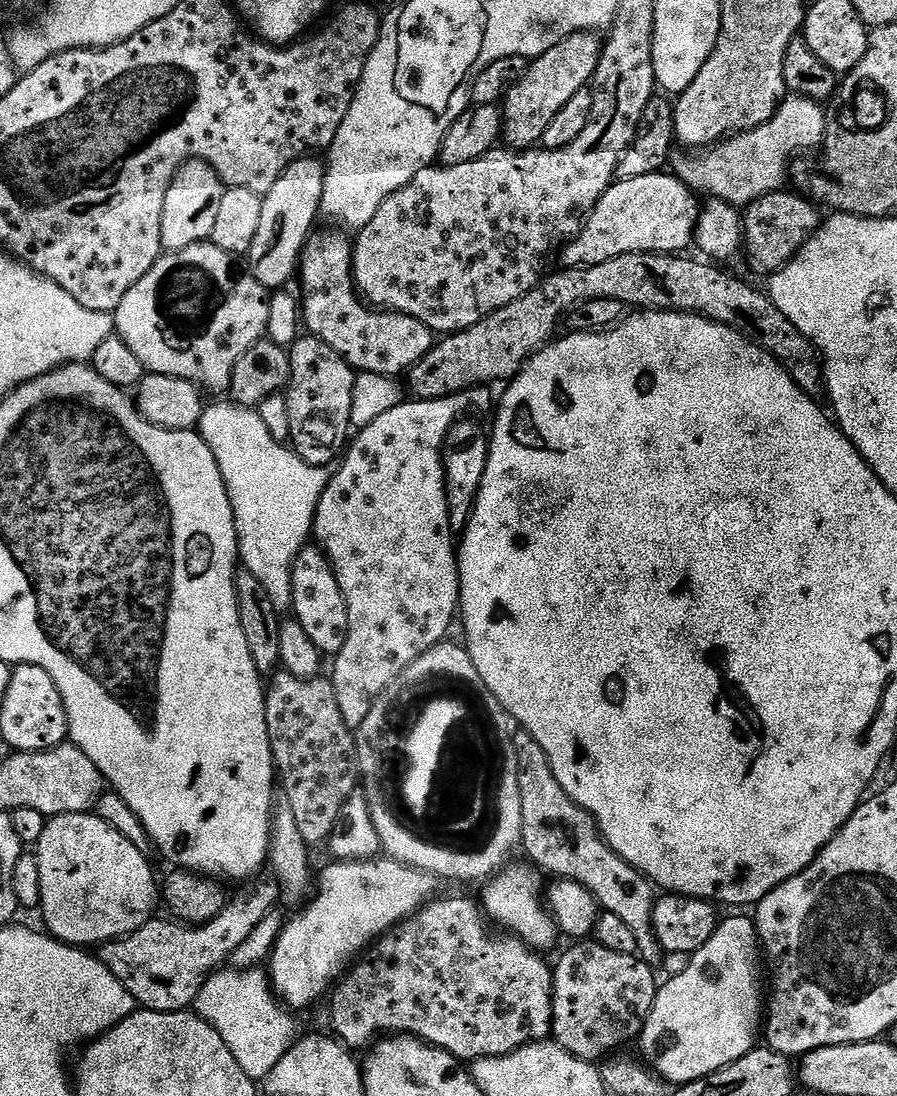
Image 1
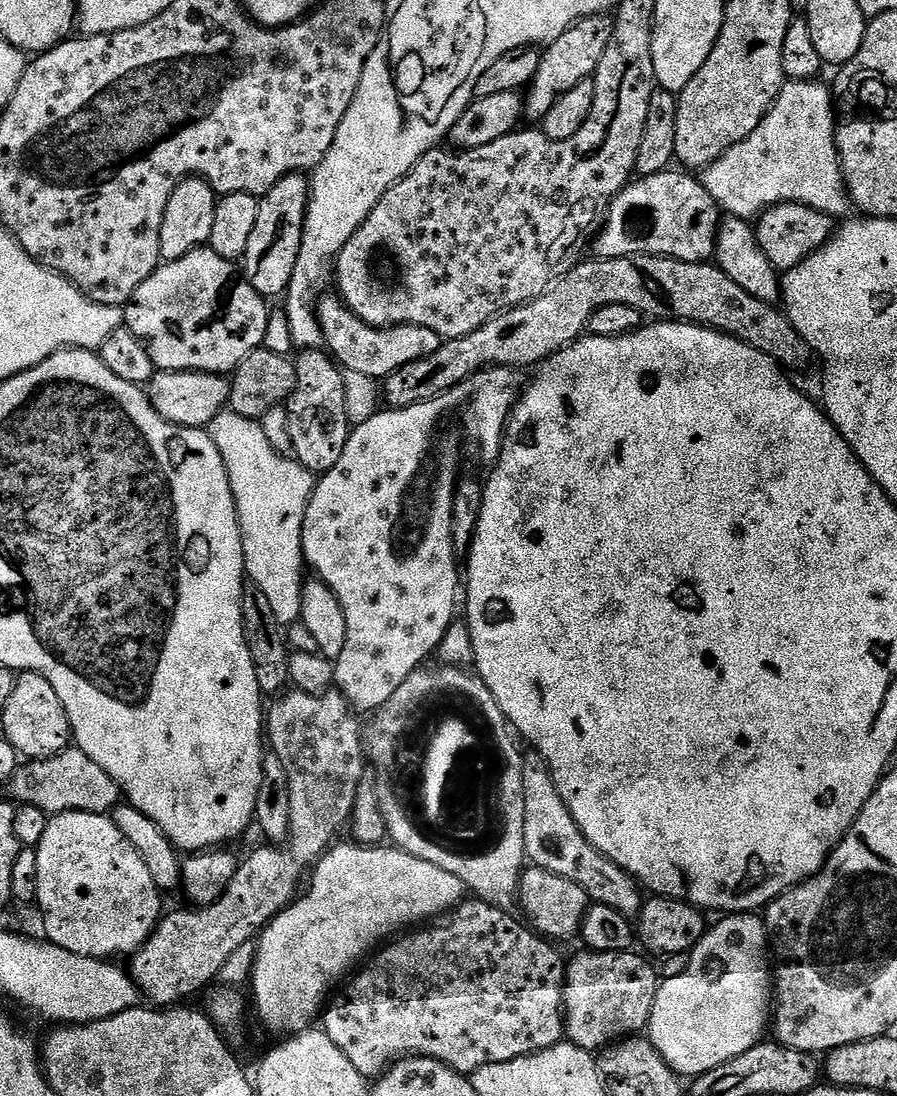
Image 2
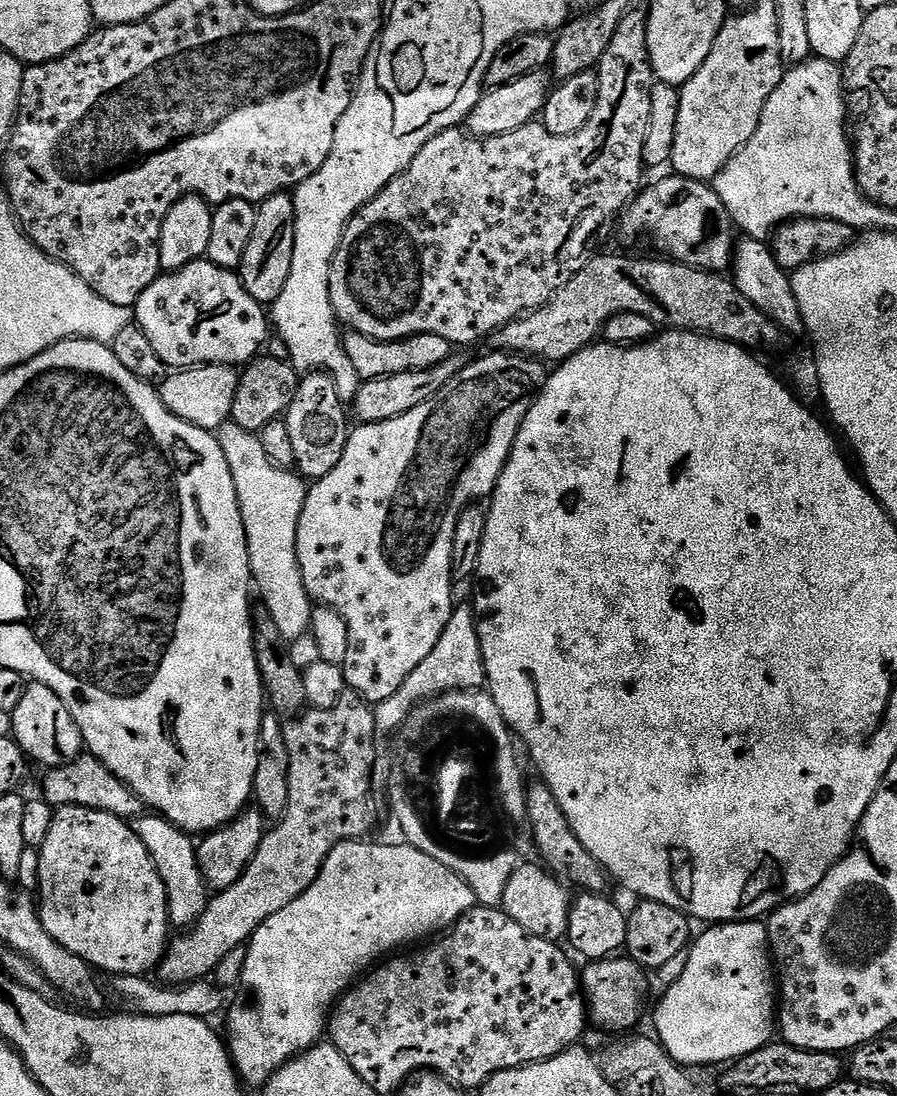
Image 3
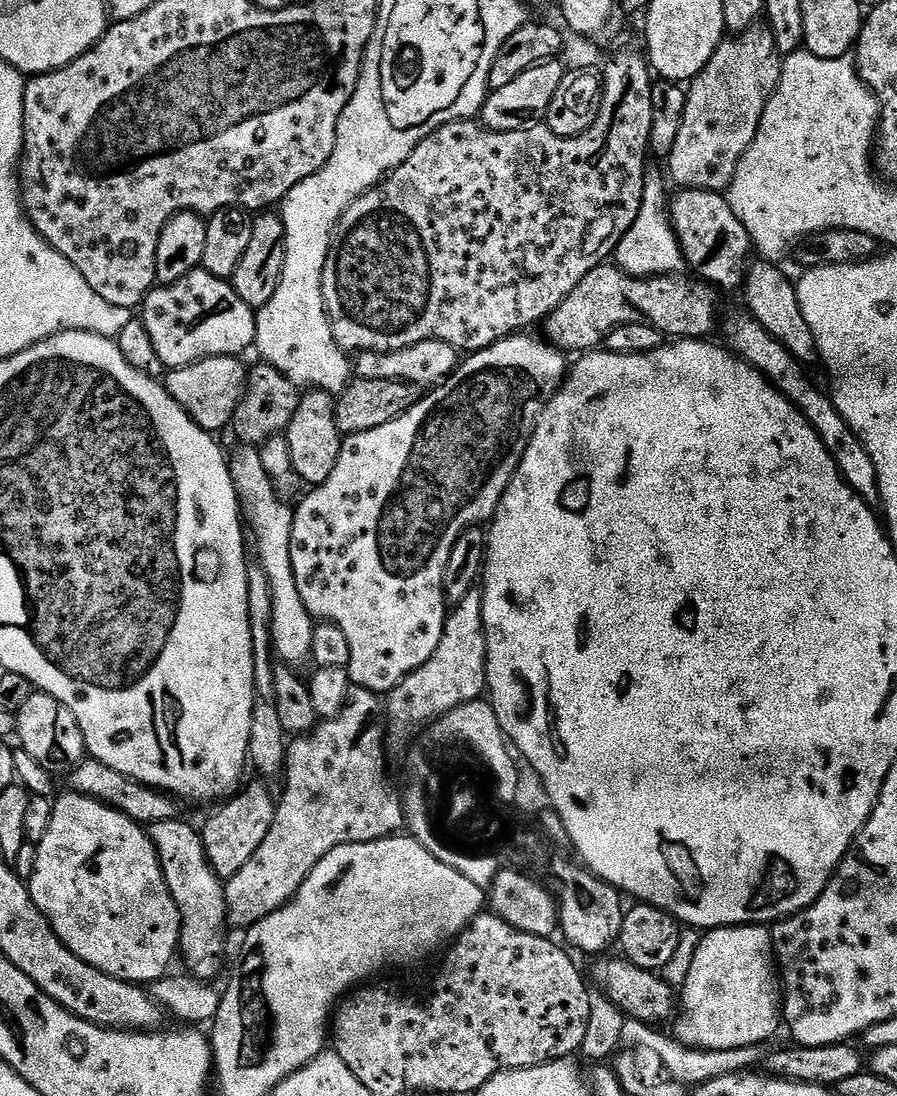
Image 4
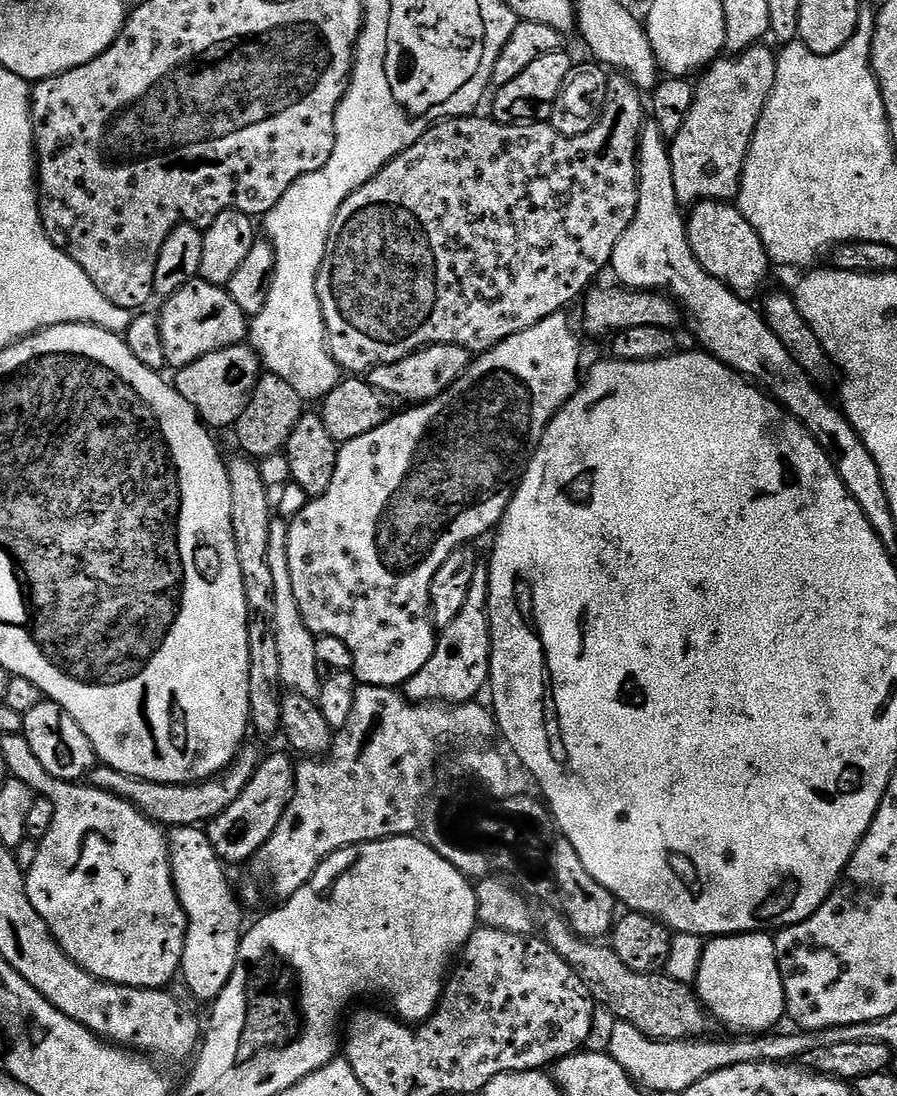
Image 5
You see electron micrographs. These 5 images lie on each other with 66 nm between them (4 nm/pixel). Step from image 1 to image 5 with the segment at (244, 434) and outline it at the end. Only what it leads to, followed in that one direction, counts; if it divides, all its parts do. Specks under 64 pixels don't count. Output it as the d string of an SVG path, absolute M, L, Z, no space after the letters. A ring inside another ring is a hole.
M279 518L273 519L270 526L270 571L274 577L274 622L278 622L278 655L282 661L280 683L289 692L319 701L322 665L316 653L317 637L306 626L306 622L302 622L302 610L298 610L298 598L294 598L294 586L290 583L290 558L286 558L287 545L288 524Z

